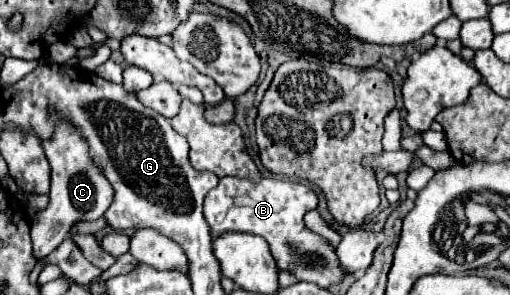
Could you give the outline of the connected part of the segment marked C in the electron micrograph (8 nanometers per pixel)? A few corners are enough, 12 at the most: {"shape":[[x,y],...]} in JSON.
{"shape":[[60,117],[42,141],[48,207],[30,223],[34,257],[70,223],[100,219],[114,189],[88,139]]}

